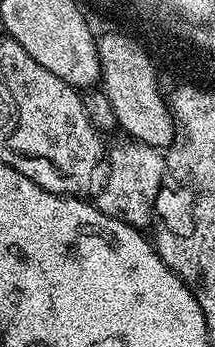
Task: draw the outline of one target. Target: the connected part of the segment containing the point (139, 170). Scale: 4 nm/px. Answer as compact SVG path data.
M124 139L118 145L108 146L107 165L109 170L105 173L105 182L101 185L101 190L97 193L95 204L99 211L103 211L108 217L118 217L120 221L126 221L134 229L144 230L154 220L154 205L156 197L159 195L161 184L164 181L165 157L162 150L152 149L150 145L145 145L142 141Z

